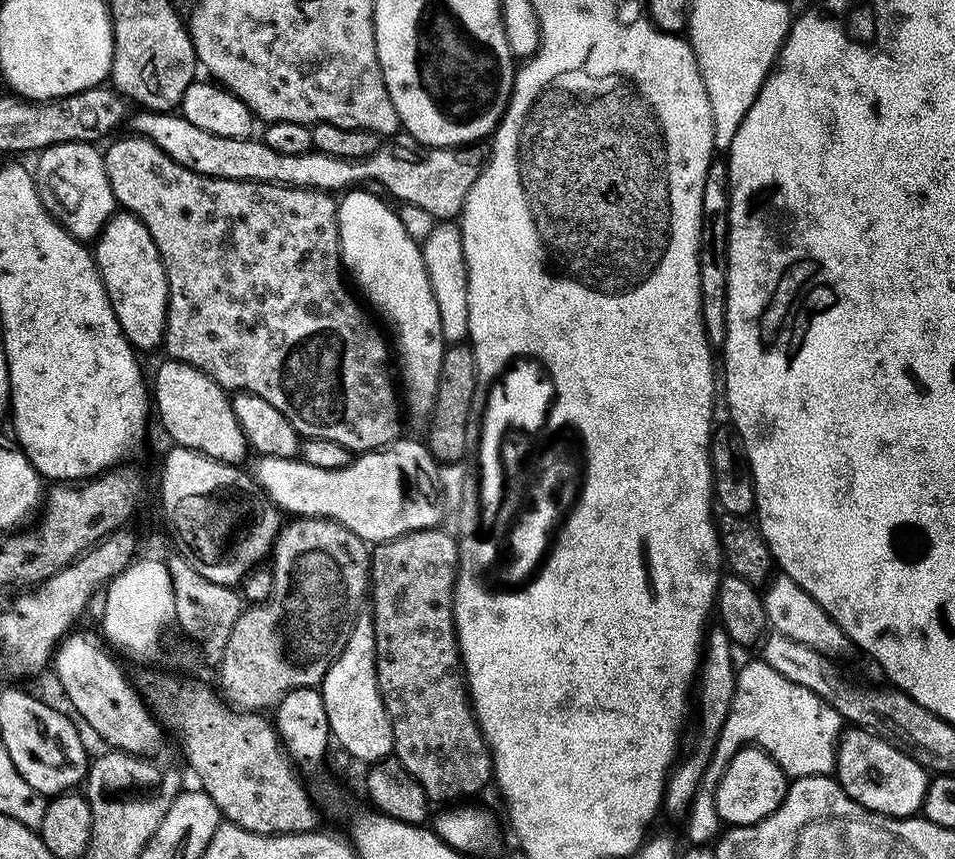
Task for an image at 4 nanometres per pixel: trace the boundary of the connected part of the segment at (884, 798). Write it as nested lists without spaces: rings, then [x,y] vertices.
[[[848,726],[840,733],[840,743],[836,745],[835,779],[840,781],[844,792],[854,802],[858,802],[871,812],[877,812],[883,816],[898,816],[912,818],[923,809],[924,796],[928,792],[929,773],[918,762],[914,762],[905,754],[899,752],[892,744],[887,744],[882,738],[878,738],[873,732],[867,732],[864,728]]]

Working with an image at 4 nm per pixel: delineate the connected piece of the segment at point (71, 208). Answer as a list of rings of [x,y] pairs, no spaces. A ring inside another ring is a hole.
[[[59,144],[44,149],[35,157],[35,160],[36,188],[40,192],[40,197],[48,213],[77,240],[81,242],[95,241],[106,226],[106,222],[118,208],[114,194],[110,190],[110,178],[106,174],[101,149],[96,144]]]

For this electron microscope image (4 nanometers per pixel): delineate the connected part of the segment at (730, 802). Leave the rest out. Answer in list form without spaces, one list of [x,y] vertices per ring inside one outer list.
[[[745,746],[732,755],[726,766],[728,769],[725,770],[714,797],[717,814],[725,825],[756,824],[778,810],[778,806],[786,798],[790,780],[780,769],[778,762],[774,762],[774,758],[770,758],[758,747]]]

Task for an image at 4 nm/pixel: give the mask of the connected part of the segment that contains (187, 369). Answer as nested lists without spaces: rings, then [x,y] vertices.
[[[165,359],[165,364],[156,372],[156,388],[154,384],[154,412],[160,415],[160,424],[166,435],[172,439],[173,445],[189,448],[195,452],[206,454],[210,458],[220,460],[223,464],[239,465],[240,460],[250,456],[250,447],[246,434],[238,422],[232,409],[229,393],[214,378],[210,378],[202,370],[190,366],[181,360]]]

